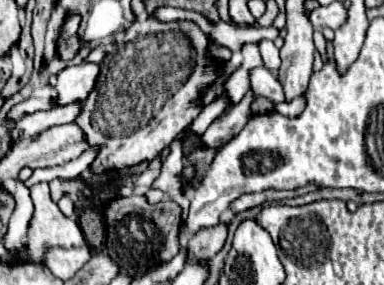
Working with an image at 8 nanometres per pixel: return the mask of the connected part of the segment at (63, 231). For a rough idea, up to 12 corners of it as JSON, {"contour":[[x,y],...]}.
{"contour":[[48,183],[30,187],[34,217],[26,253],[40,263],[52,247],[84,245],[76,219],[62,215]]}

